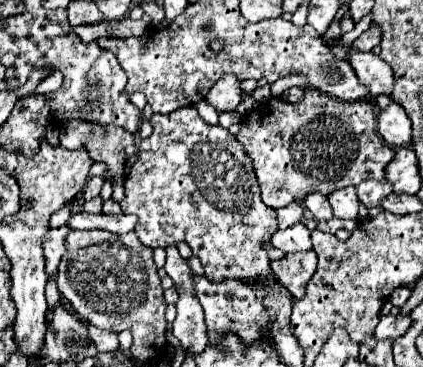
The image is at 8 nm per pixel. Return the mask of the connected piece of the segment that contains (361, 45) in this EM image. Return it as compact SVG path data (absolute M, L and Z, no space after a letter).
M373 27L373 29L367 29L359 39L353 41L353 49L371 51L379 41L381 41L381 31L379 31L379 27Z

